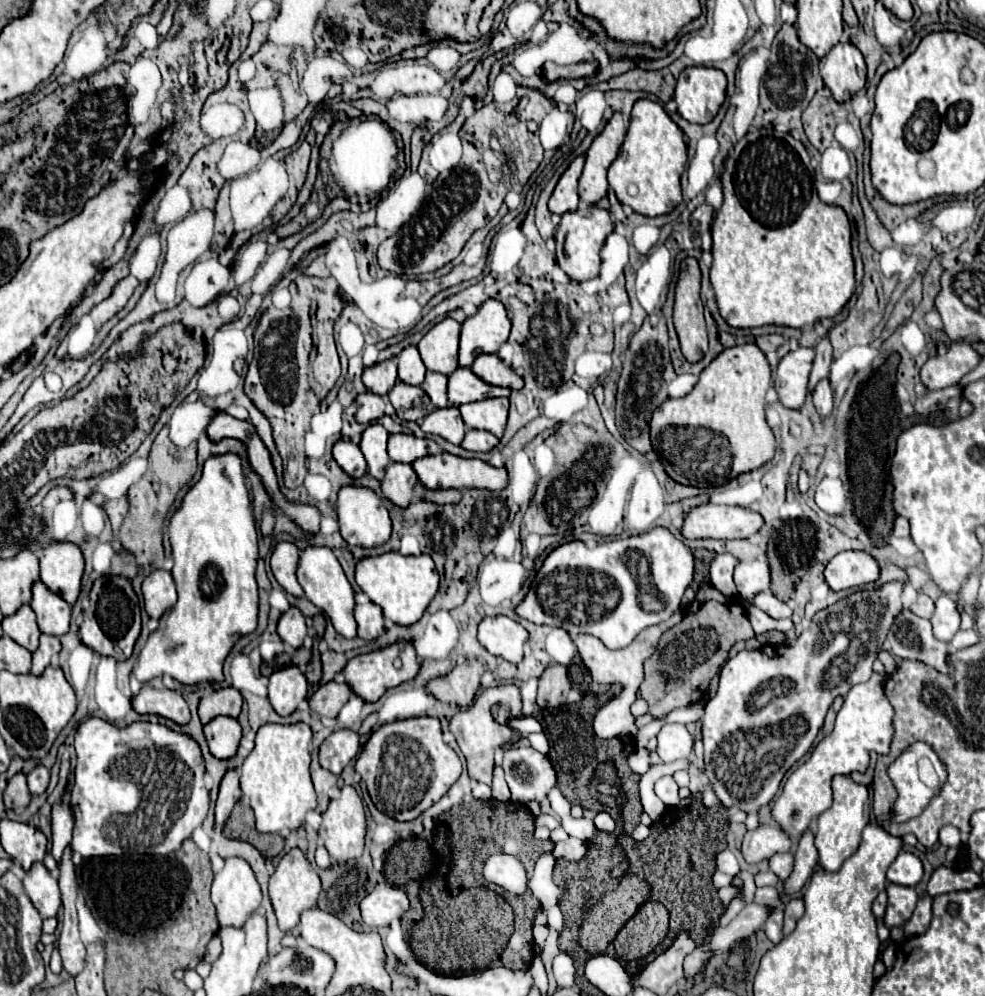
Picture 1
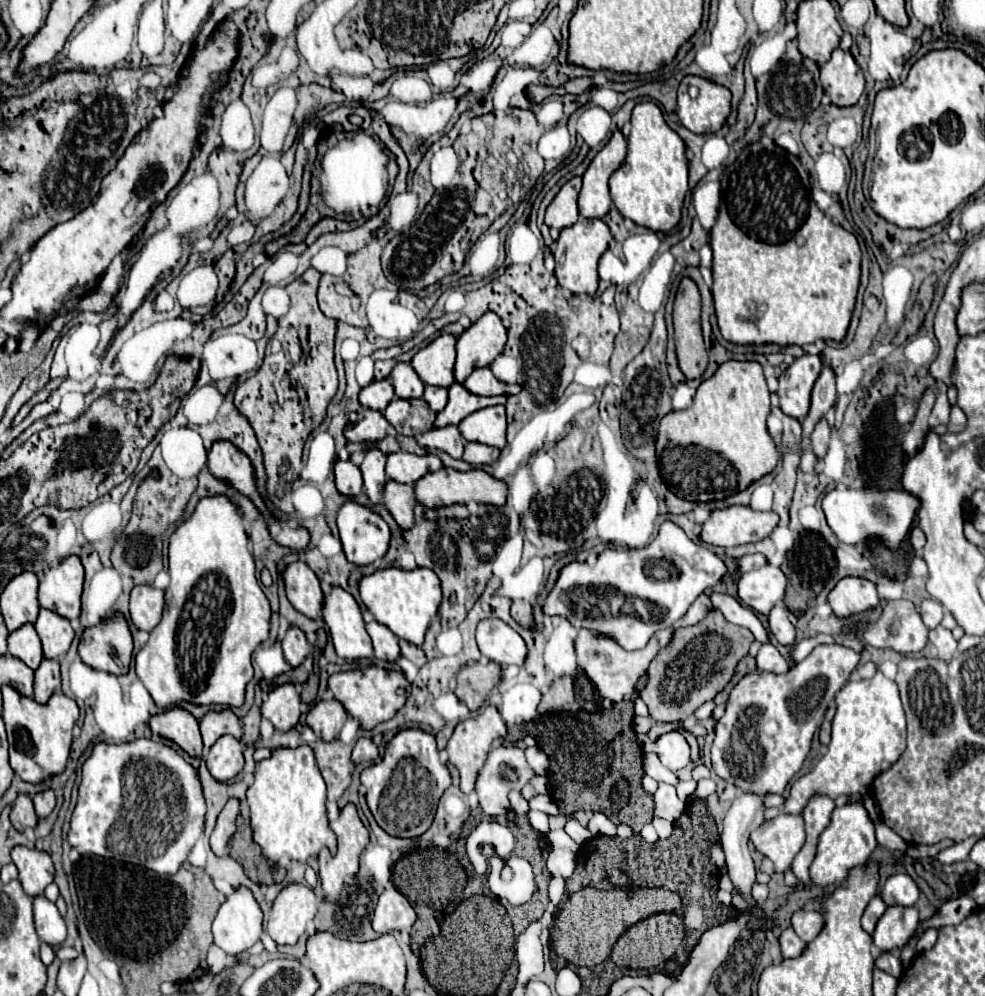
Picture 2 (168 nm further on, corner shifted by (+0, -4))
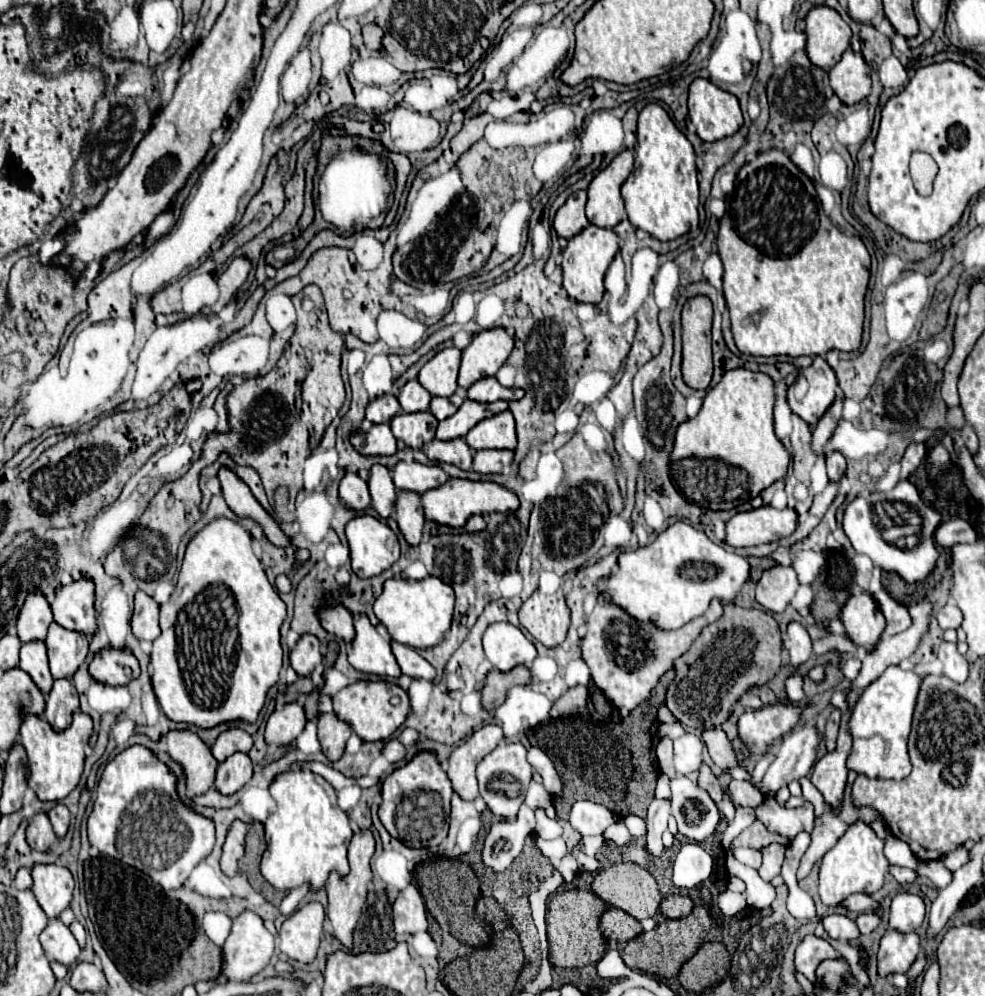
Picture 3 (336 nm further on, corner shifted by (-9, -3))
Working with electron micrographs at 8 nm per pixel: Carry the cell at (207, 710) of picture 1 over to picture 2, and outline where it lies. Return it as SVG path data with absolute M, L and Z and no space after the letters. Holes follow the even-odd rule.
M223 709L223 711L209 711L203 719L201 719L201 735L203 735L203 745L205 751L221 737L221 735L233 735L237 739L241 739L241 721L239 717L231 711L231 709Z

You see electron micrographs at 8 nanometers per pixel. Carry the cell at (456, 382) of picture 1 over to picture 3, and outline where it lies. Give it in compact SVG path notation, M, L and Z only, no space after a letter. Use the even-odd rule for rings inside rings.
M464 400L464 404L458 408L458 412L446 420L442 420L438 424L438 432L436 438L438 440L456 440L456 438L464 438L468 434L470 428L474 428L478 422L496 416L500 412L504 412L508 408L508 402L498 400L498 402L490 402L490 404L480 404L474 400Z

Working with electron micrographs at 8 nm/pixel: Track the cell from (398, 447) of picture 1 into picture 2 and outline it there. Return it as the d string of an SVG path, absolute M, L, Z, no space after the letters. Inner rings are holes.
M397 451L387 455L387 477L399 483L415 483L429 471L441 469L443 463L437 455L415 455L407 451Z

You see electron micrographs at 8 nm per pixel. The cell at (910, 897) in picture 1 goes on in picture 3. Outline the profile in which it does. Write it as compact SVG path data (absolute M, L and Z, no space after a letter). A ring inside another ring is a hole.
M886 932L880 940L878 948L878 974L906 974L912 962L920 952L918 934L902 934L902 932Z

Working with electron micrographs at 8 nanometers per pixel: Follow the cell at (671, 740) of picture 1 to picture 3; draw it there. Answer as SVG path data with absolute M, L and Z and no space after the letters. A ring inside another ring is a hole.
M684 734L674 740L674 766L680 774L698 772L702 766L702 740L694 734Z

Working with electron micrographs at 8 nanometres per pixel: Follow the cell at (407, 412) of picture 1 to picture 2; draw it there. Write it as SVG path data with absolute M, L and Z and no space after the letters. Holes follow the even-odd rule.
M395 397L383 413L387 421L397 429L397 433L419 437L421 433L429 431L435 421L433 409L425 405L423 399L399 399Z

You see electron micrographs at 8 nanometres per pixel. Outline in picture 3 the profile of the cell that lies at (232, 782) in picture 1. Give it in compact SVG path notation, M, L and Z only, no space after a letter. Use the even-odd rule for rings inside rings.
M236 820L226 836L224 848L222 848L222 860L220 868L226 876L236 876L238 874L238 862L244 856L244 838L246 838L248 826L240 820Z

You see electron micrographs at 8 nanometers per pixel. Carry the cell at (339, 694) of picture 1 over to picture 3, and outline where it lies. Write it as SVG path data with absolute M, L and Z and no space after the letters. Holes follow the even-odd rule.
M334 712L322 714L318 718L318 740L322 744L322 752L330 762L336 762L344 754L346 740L350 738L352 730L346 722L338 720Z

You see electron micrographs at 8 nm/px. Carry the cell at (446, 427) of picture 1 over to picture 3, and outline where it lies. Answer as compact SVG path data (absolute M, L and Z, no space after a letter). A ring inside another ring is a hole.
M456 438L456 440L450 440L450 442L432 440L422 450L426 452L426 456L432 462L454 464L454 466L458 466L462 470L470 470L472 468L472 450L468 448L468 444L462 438Z

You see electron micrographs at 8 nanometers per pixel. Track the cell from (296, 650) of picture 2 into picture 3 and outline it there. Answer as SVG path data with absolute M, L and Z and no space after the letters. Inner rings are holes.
M304 634L296 648L290 654L290 666L296 670L298 676L310 676L312 670L322 662L320 656L320 642L316 636Z

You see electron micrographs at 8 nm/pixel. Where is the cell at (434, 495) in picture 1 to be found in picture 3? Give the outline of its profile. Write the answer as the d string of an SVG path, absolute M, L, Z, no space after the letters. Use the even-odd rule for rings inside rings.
M472 516L468 520L468 524L464 528L460 528L460 532L466 532L466 534L472 534L472 532L482 532L486 528L486 522L482 516Z

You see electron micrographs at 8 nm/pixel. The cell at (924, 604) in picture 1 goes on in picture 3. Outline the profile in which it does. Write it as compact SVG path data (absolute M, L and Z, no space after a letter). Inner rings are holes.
M948 602L944 608L936 612L936 620L942 630L948 630L948 628L956 630L962 624L962 612L954 602Z

